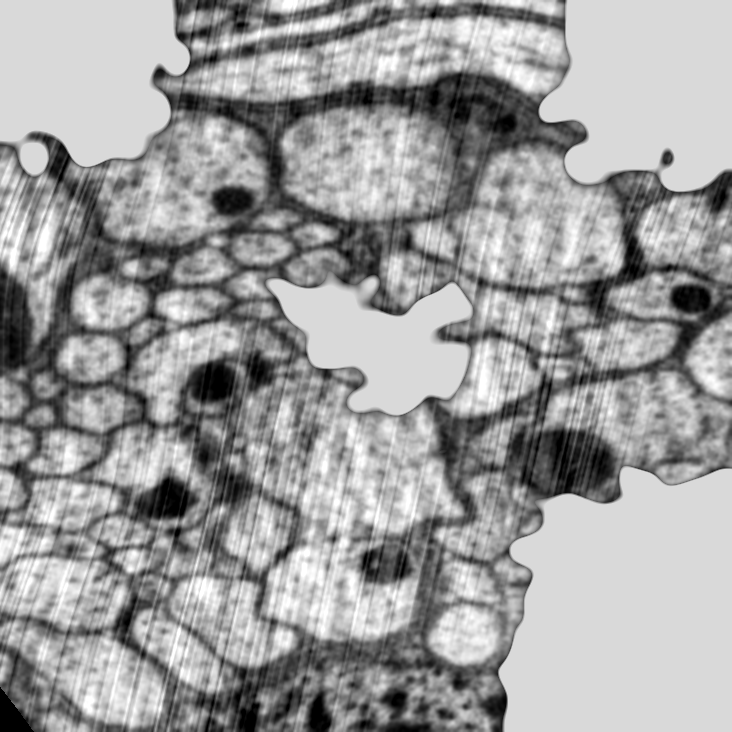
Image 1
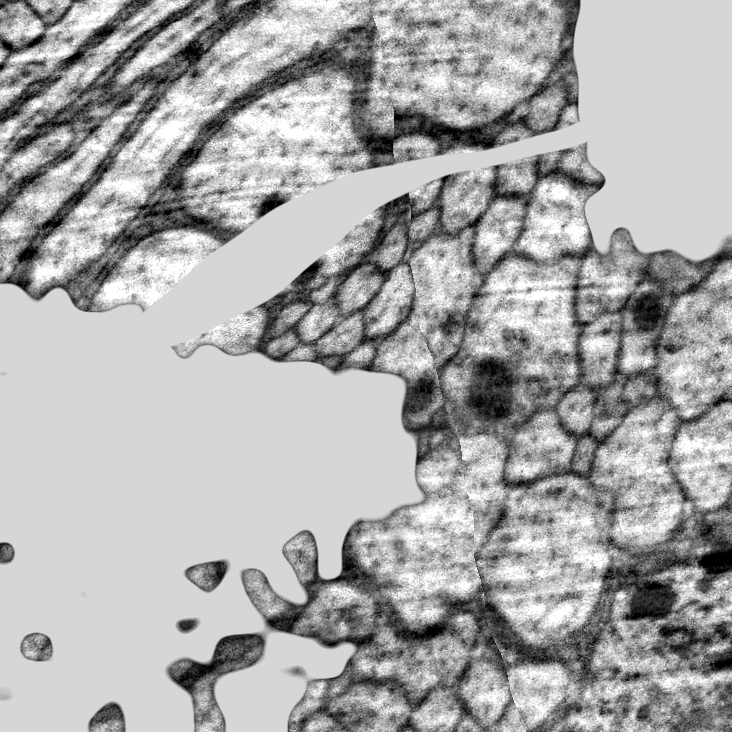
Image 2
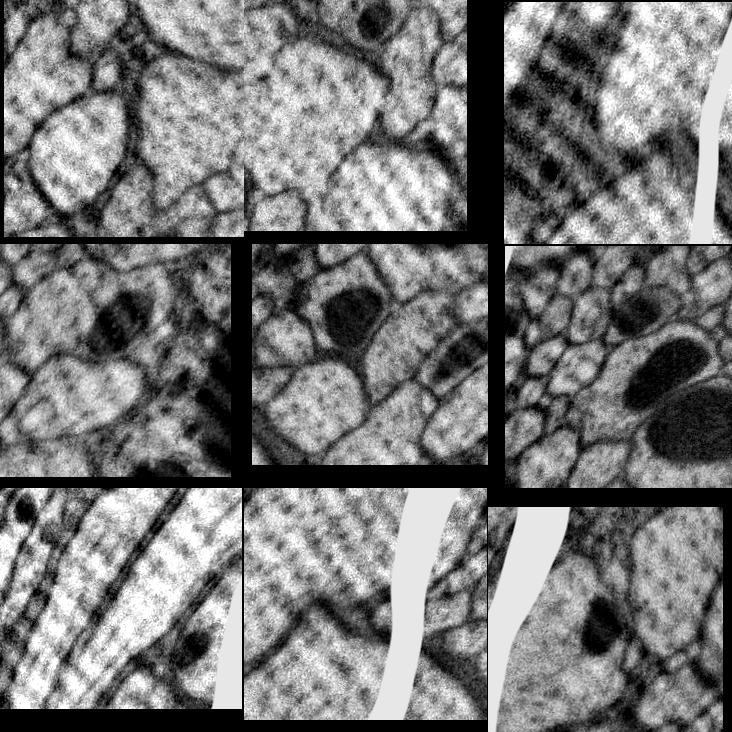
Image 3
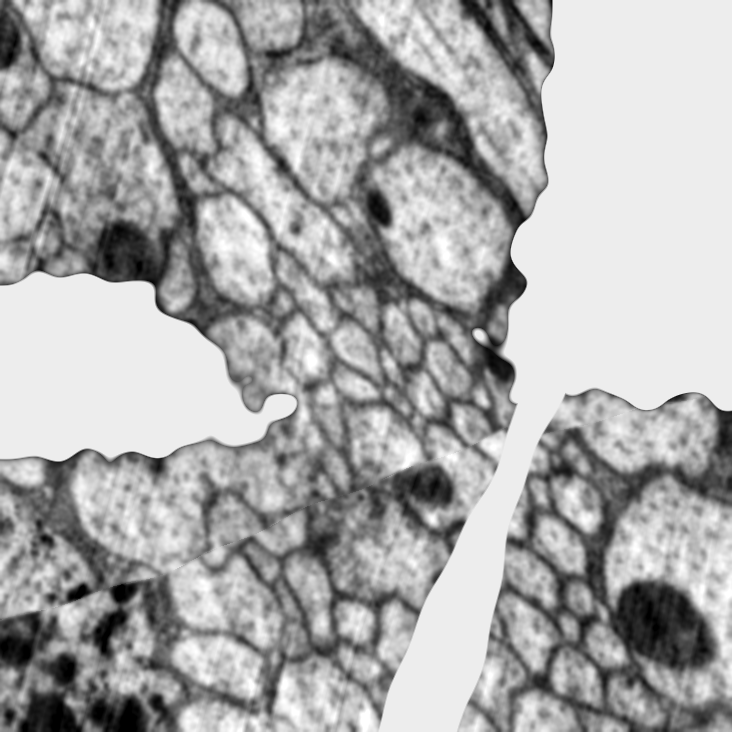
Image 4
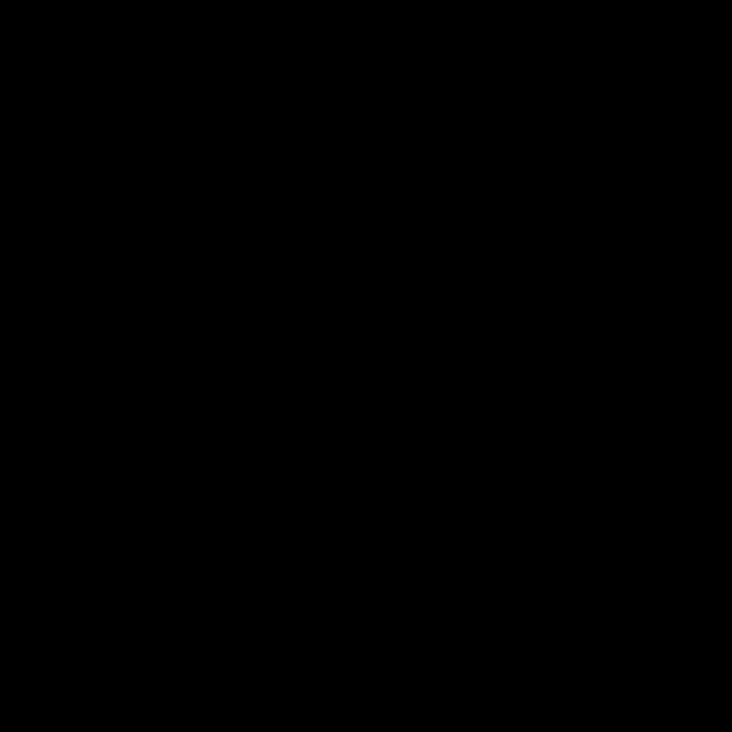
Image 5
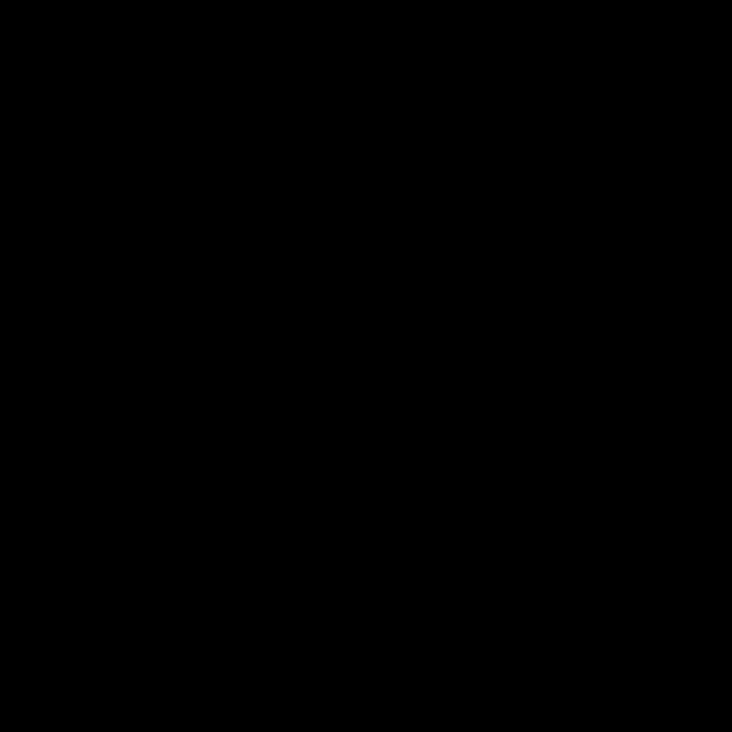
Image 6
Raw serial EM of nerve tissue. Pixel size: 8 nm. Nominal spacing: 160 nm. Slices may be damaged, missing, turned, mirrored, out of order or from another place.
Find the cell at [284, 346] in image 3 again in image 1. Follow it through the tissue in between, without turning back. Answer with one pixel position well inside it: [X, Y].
[9, 445]

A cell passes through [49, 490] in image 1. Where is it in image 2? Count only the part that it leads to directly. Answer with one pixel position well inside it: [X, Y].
[618, 259]

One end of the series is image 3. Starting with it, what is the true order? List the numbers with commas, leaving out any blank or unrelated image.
3, 2, 4, 1

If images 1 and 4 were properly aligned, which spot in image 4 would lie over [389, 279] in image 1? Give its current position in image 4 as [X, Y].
[361, 292]

